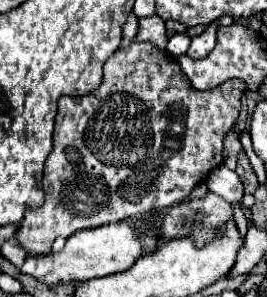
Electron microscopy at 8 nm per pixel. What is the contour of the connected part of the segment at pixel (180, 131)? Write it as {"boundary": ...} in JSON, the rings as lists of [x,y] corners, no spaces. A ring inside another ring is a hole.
{"boundary":[[[134,41],[134,43],[126,43],[122,45],[104,65],[104,79],[100,83],[100,87],[84,97],[66,97],[62,95],[58,99],[58,115],[56,115],[56,129],[54,129],[54,149],[48,155],[46,163],[44,163],[44,193],[46,193],[46,201],[42,207],[38,209],[28,209],[24,213],[24,219],[20,223],[20,227],[16,229],[16,241],[18,245],[22,245],[28,253],[48,253],[52,249],[52,243],[56,237],[70,237],[80,229],[92,229],[92,227],[100,227],[100,225],[108,225],[108,223],[120,223],[124,219],[132,219],[134,215],[142,215],[146,211],[152,209],[160,209],[160,207],[170,207],[182,199],[186,199],[190,195],[190,191],[202,183],[208,173],[216,167],[220,167],[224,163],[224,137],[228,135],[228,131],[234,127],[238,113],[240,113],[240,97],[246,93],[248,87],[244,87],[244,81],[240,79],[230,79],[226,83],[222,83],[220,87],[214,87],[210,91],[196,91],[190,85],[190,79],[184,75],[180,63],[176,63],[174,57],[170,57],[164,49],[148,43],[148,41]]]}

